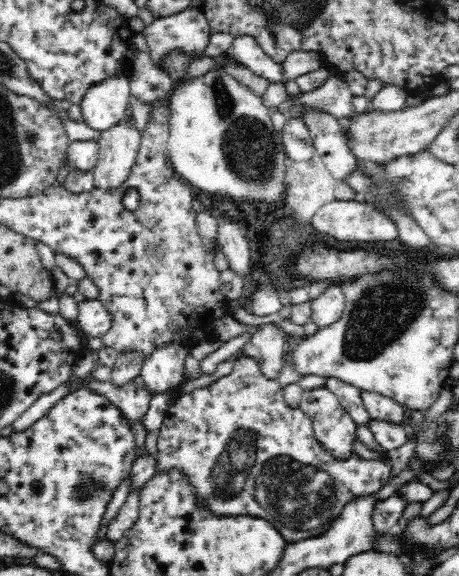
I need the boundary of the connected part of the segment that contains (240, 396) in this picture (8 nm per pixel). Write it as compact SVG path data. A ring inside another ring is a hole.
M239 356L235 360L233 370L228 375L219 378L217 381L211 383L206 387L194 389L191 392L183 395L179 400L169 405L166 411L166 417L163 420L163 425L159 428L159 436L157 438L157 472L171 470L178 468L182 473L186 473L190 477L189 481L193 484L197 495L205 504L209 505L212 512L218 516L236 516L236 514L244 514L248 516L255 516L256 518L263 518L274 525L276 530L287 540L288 543L294 543L298 540L304 540L312 537L318 537L321 533L326 532L336 516L342 512L345 504L352 502L356 496L364 496L364 494L372 494L378 492L380 488L384 488L388 478L391 476L391 465L386 460L369 459L366 460L358 452L345 461L340 461L324 447L320 442L314 438L313 420L302 412L299 407L290 407L283 395L283 387L277 379L268 378L261 371L261 360L259 358L252 358L246 356Z

